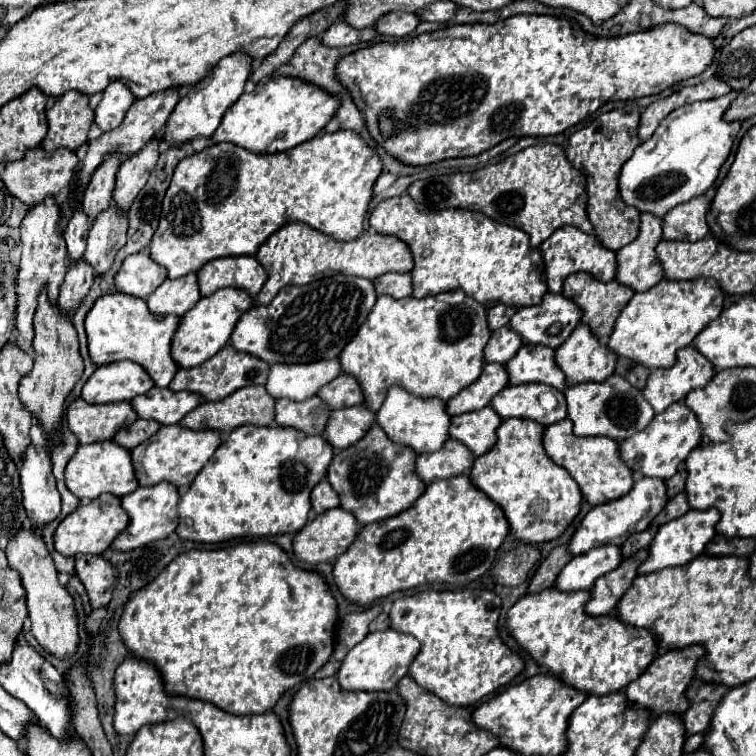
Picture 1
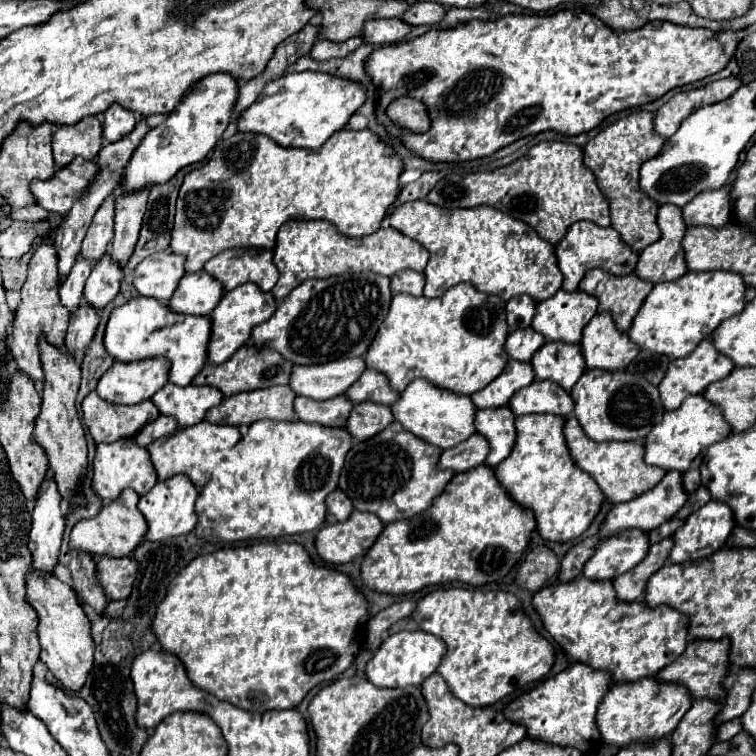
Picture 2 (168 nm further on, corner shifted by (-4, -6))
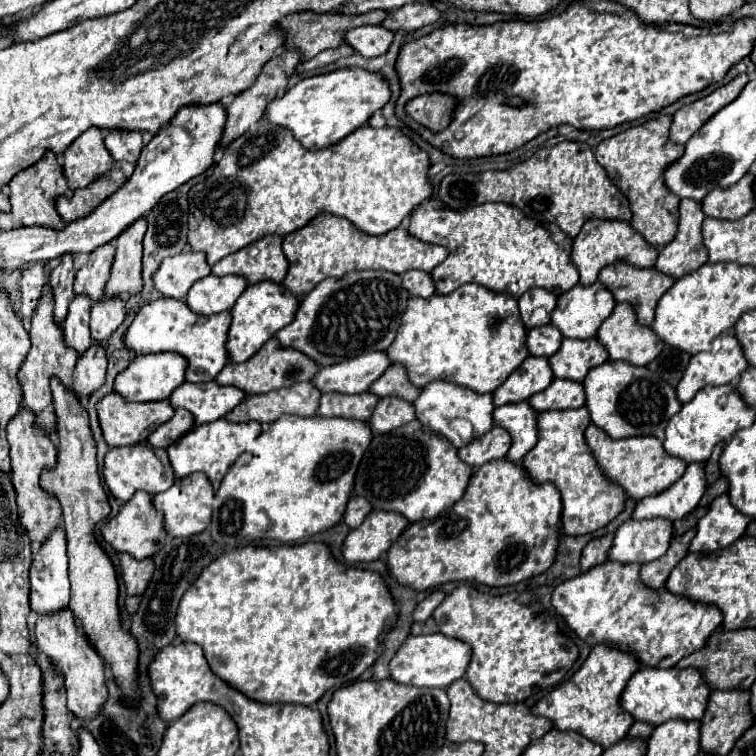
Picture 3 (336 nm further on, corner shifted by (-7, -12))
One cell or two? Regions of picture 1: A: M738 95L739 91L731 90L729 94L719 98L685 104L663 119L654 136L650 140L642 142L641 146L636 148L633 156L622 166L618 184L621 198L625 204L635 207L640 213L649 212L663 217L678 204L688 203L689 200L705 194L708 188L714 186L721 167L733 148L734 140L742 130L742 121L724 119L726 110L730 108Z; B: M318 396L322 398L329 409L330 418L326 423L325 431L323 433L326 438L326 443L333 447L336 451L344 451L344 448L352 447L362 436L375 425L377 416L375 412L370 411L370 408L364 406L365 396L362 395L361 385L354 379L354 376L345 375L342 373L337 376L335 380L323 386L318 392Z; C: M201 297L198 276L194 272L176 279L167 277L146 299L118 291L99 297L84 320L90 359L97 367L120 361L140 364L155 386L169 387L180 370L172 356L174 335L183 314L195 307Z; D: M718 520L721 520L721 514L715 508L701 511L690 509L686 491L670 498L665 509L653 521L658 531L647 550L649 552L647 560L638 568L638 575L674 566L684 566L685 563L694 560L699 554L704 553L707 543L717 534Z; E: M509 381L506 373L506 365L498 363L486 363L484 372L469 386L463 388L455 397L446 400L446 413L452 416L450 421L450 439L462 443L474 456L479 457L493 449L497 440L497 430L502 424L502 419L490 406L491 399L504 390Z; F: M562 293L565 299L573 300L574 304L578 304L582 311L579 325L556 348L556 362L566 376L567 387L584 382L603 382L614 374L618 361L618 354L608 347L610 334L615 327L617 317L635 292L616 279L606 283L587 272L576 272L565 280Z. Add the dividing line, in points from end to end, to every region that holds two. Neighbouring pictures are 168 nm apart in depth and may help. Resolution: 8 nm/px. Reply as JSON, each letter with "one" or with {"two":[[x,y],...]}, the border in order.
{"A":"one","B":{"two":[[363,405],[355,404],[332,411]]},"C":{"two":[[146,299],[146,304],[153,313],[161,315],[172,313],[181,317]]},"D":{"two":[[690,509],[679,517],[673,518],[658,527]]},"E":{"two":[[489,406],[470,411],[452,416]]},"F":{"two":[[580,323],[584,323],[603,344],[607,345]]}}

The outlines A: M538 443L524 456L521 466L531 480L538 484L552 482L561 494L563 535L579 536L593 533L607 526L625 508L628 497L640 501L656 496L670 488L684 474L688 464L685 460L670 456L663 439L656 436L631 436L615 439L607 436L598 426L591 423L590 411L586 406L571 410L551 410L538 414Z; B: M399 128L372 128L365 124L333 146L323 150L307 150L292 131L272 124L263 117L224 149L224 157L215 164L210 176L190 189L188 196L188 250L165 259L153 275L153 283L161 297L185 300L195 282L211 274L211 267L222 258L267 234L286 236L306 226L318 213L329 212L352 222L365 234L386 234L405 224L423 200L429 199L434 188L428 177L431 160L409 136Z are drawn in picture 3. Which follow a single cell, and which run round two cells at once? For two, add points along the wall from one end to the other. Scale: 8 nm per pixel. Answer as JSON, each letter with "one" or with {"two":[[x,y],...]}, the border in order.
{"A":{"two":[[591,423],[584,430],[587,445],[603,473],[617,483],[626,492],[627,497]]},"B":{"two":[[188,249],[201,251],[205,255],[207,264],[210,267]]}}

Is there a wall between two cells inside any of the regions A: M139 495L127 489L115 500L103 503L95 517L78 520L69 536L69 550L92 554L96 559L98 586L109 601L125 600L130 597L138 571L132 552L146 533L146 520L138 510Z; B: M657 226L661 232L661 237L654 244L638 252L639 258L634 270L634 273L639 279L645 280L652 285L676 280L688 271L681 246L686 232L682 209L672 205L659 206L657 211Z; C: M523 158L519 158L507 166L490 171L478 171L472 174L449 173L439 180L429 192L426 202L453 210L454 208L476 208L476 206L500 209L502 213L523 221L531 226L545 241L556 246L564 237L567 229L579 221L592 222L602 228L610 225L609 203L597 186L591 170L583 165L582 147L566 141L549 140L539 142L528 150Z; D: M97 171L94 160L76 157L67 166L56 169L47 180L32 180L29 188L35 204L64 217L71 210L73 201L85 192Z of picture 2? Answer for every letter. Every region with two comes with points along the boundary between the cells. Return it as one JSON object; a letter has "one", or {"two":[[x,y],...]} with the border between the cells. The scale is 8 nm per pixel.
{"A":{"two":[[130,556],[99,556],[97,558]]},"B":"one","C":"one","D":"one"}

